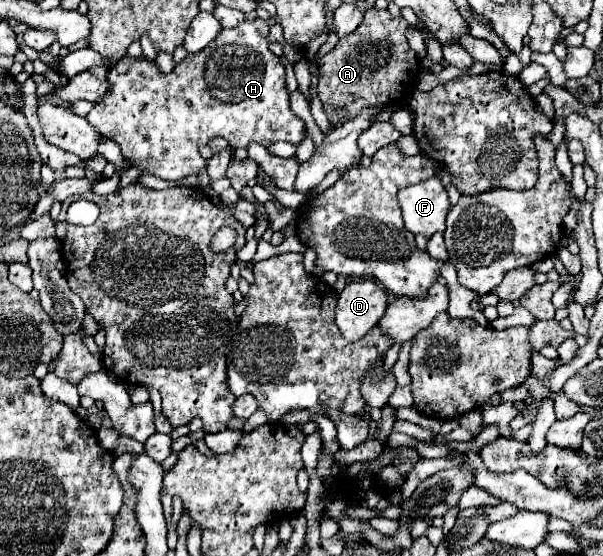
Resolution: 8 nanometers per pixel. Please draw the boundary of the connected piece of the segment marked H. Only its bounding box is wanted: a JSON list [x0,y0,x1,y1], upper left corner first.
[87,19,305,181]

